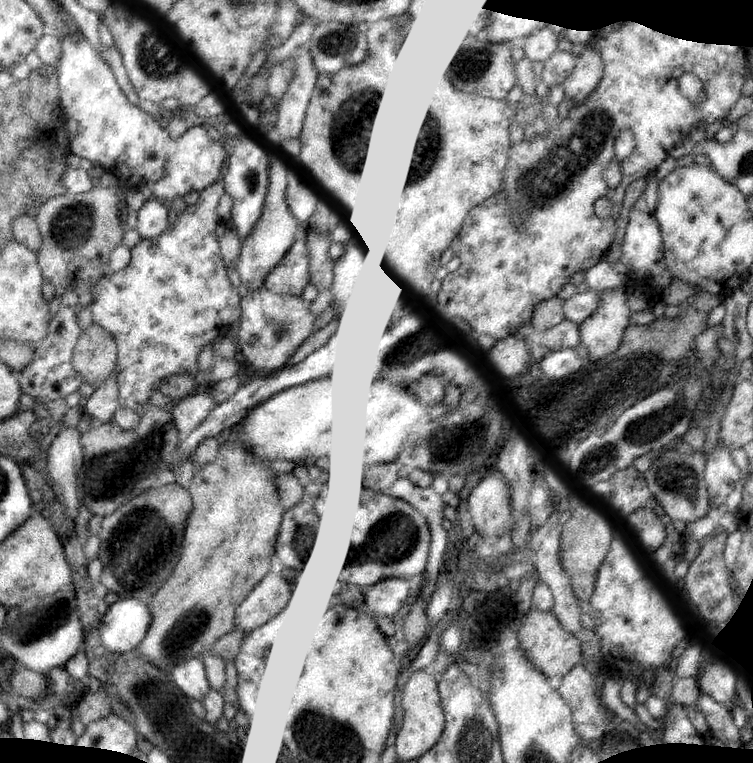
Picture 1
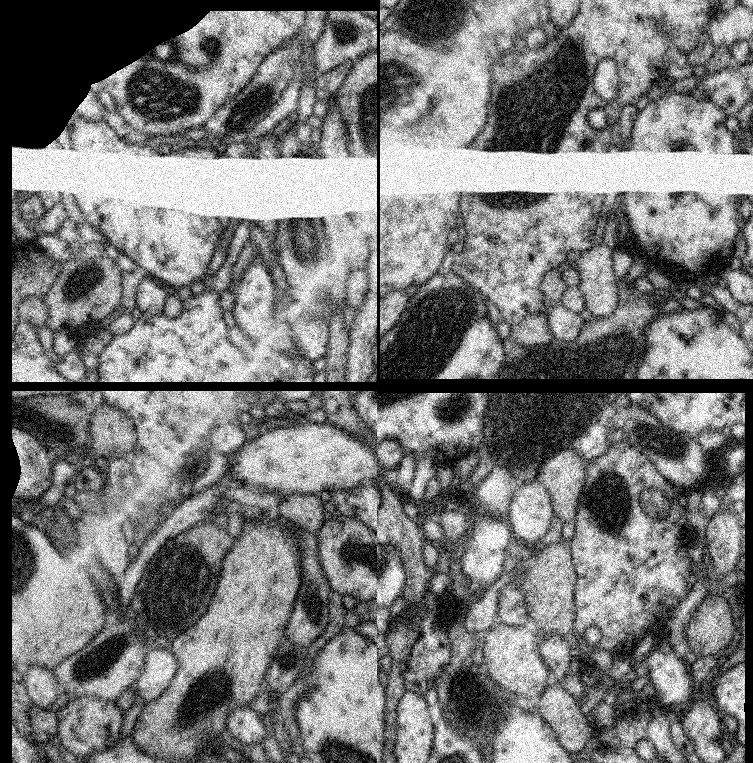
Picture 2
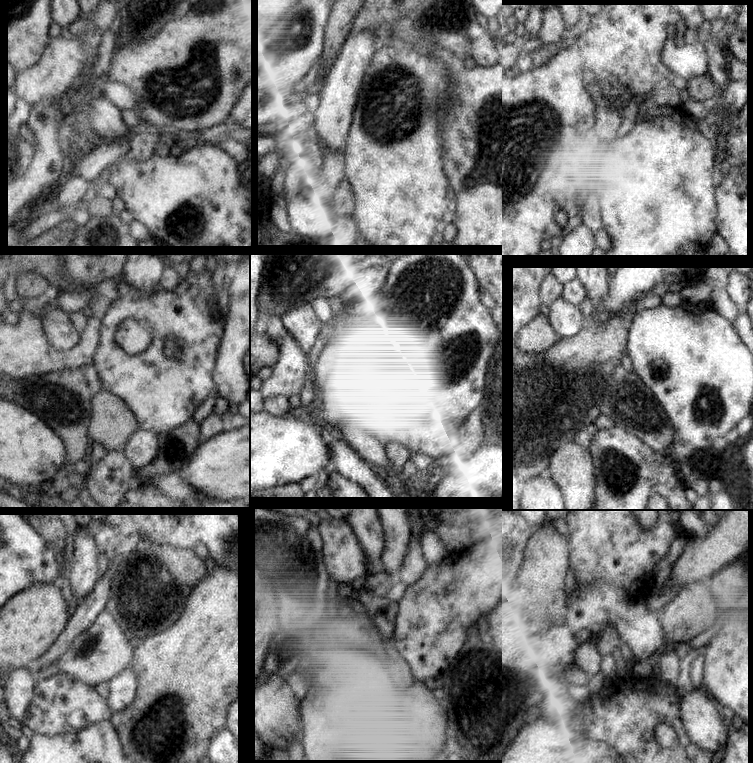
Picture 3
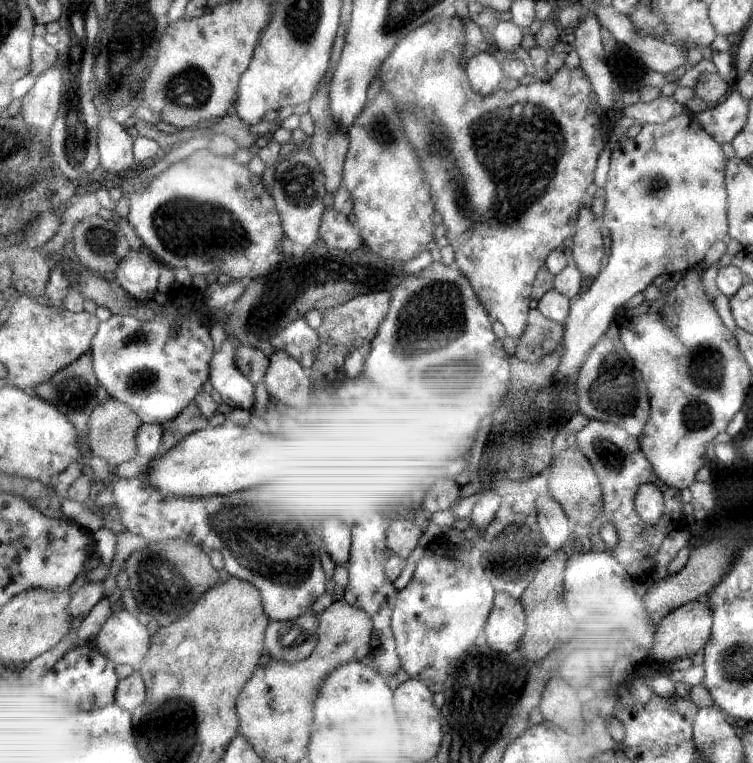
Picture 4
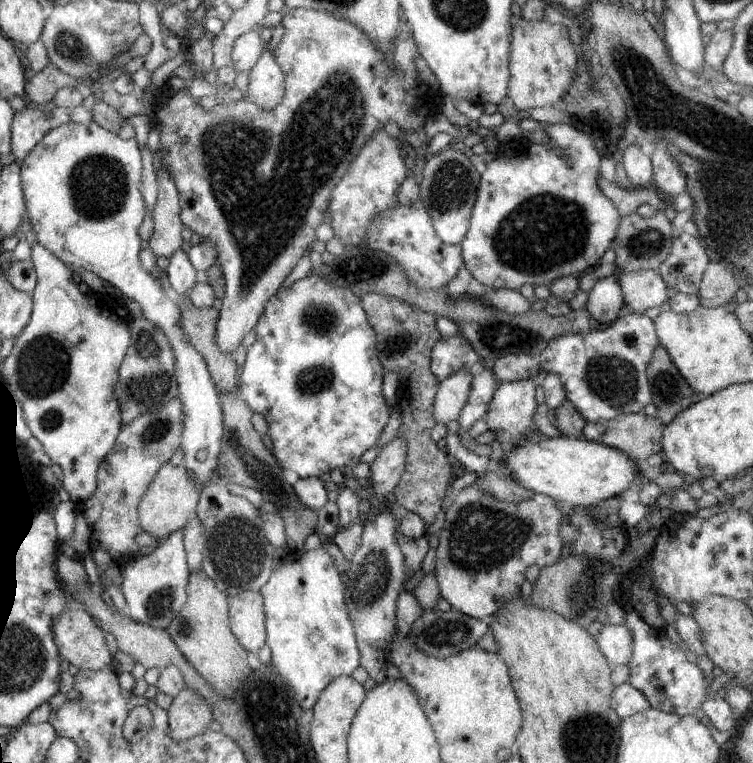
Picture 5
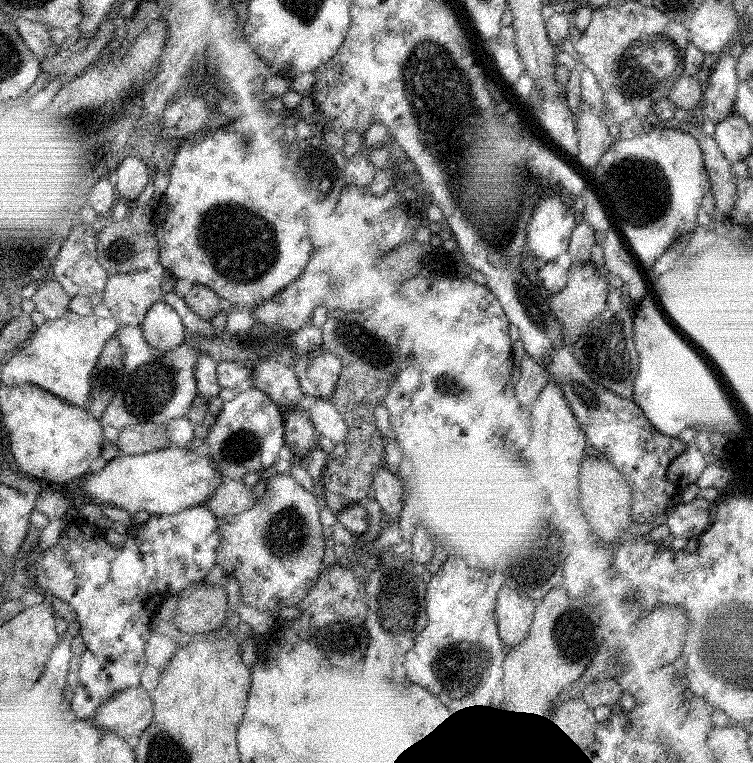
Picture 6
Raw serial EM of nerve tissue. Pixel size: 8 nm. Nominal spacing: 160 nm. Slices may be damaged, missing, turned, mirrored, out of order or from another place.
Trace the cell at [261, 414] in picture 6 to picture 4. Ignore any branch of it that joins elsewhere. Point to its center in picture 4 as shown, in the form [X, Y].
[239, 393]

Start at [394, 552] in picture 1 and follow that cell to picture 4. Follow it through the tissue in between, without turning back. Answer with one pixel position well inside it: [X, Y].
[337, 536]

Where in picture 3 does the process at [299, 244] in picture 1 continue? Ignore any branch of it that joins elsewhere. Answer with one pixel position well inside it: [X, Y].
[303, 322]

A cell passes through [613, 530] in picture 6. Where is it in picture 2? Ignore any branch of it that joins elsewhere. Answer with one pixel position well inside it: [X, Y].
[563, 474]

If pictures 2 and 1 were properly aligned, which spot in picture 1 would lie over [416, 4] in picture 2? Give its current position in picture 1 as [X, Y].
[401, 34]

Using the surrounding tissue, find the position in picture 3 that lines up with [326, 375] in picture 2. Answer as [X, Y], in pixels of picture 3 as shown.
[312, 347]

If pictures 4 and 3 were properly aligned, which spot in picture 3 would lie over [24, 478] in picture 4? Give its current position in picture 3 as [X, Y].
[25, 484]

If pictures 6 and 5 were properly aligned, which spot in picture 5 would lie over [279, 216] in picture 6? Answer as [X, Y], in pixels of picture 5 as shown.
[490, 217]

